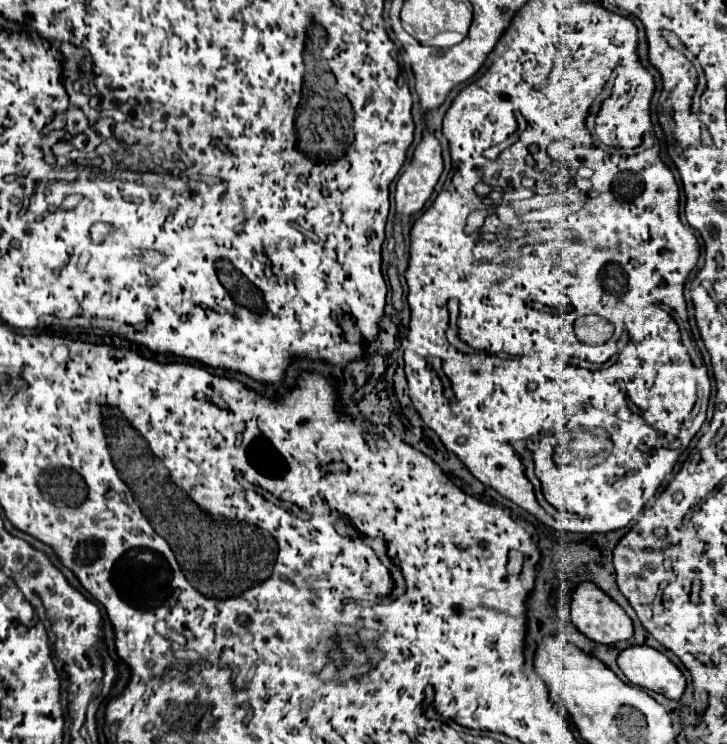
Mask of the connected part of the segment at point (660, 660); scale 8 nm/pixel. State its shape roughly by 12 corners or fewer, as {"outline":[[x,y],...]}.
{"outline":[[628,646],[618,654],[624,676],[678,700],[686,678],[660,650]]}

